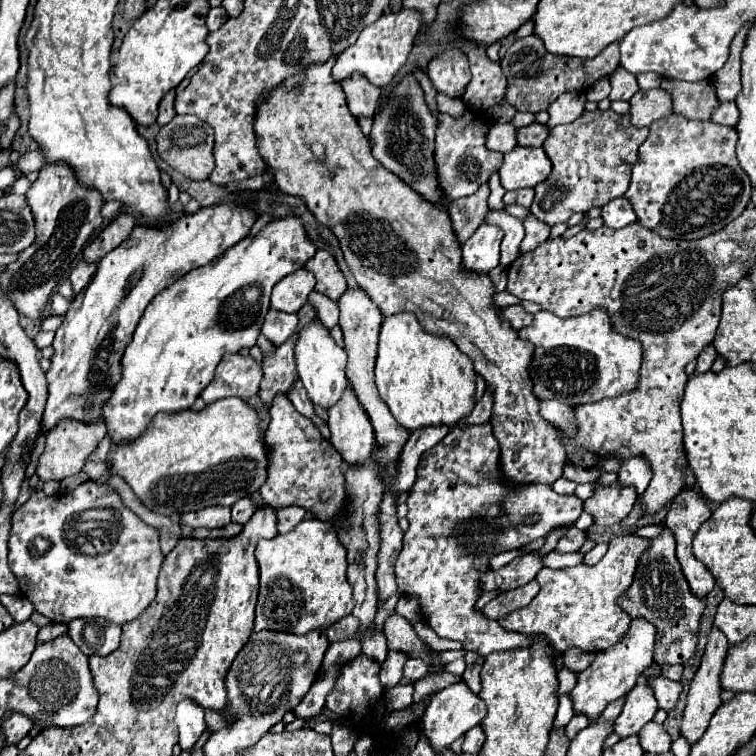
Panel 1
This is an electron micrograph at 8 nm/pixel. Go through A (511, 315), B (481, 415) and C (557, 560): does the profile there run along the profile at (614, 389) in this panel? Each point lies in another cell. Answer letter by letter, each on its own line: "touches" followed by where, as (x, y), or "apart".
A: touches (529, 324)
B: apart
C: apart

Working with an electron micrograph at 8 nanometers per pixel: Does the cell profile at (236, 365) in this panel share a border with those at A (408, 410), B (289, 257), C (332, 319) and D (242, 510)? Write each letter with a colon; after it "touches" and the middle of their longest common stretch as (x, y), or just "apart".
A: apart
B: touches (215, 370)
C: apart
D: apart

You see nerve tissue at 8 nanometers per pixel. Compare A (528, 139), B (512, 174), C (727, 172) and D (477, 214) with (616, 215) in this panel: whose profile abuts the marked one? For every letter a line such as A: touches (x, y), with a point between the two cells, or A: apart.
A: apart
B: apart
C: touches (631, 207)
D: apart

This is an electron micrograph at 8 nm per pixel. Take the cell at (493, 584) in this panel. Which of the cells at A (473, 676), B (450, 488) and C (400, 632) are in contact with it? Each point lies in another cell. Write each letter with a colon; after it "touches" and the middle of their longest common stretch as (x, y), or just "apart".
A: apart
B: touches (481, 581)
C: apart

